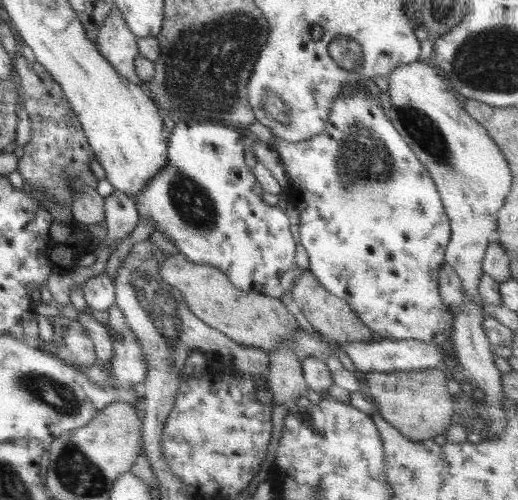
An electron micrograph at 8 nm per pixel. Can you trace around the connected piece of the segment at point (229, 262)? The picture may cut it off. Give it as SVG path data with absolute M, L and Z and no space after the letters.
M184 122L184 124L176 124L172 132L167 136L168 146L166 148L168 162L164 164L164 168L160 170L150 182L148 186L134 196L134 202L137 205L138 213L145 215L146 218L152 218L155 221L155 230L160 236L166 235L170 239L171 246L178 248L178 252L184 255L190 262L212 265L218 267L224 274L228 275L232 284L245 293L262 293L272 298L281 298L284 294L291 292L293 284L297 278L303 273L299 270L298 264L294 261L296 252L296 242L292 238L290 231L288 216L277 206L269 206L262 198L263 188L258 184L254 174L244 162L244 145L240 134L235 127L224 125L221 123L202 123L202 122Z

